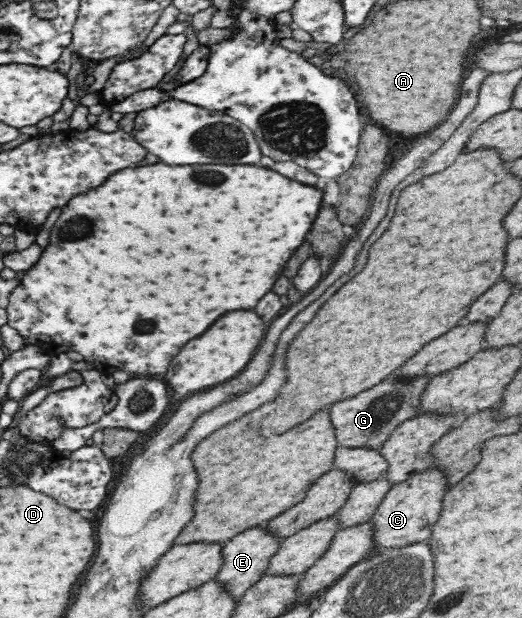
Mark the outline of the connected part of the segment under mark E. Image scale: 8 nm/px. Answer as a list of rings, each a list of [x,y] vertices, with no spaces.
[[[262,526],[235,535],[222,544],[222,563],[214,579],[225,587],[233,599],[242,598],[242,595],[262,577],[262,573],[270,563],[270,557],[276,553],[281,540],[274,538]]]

